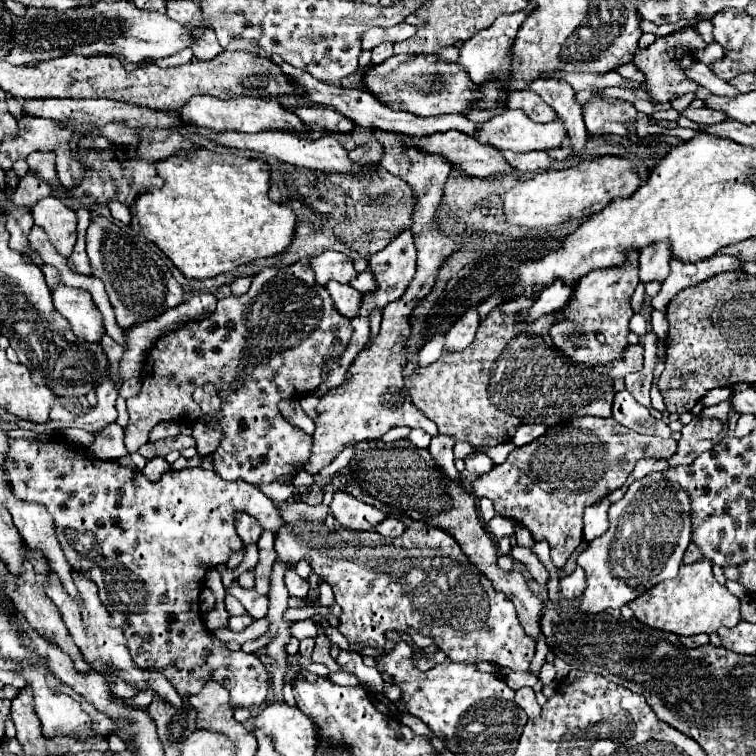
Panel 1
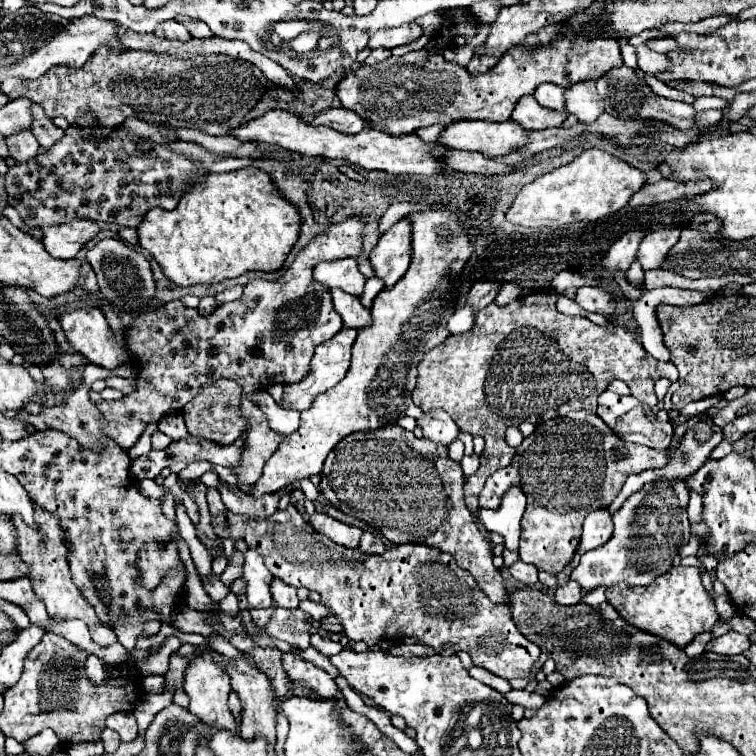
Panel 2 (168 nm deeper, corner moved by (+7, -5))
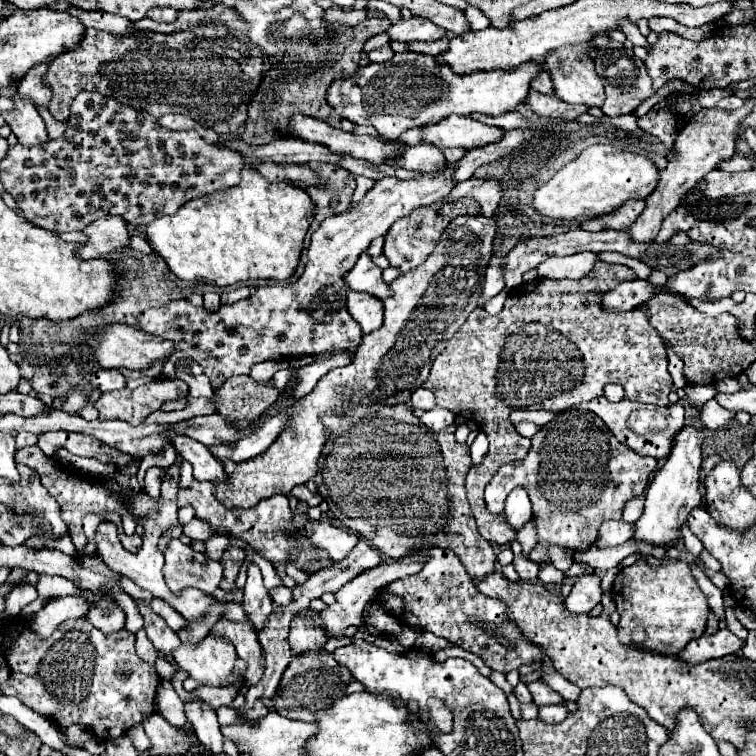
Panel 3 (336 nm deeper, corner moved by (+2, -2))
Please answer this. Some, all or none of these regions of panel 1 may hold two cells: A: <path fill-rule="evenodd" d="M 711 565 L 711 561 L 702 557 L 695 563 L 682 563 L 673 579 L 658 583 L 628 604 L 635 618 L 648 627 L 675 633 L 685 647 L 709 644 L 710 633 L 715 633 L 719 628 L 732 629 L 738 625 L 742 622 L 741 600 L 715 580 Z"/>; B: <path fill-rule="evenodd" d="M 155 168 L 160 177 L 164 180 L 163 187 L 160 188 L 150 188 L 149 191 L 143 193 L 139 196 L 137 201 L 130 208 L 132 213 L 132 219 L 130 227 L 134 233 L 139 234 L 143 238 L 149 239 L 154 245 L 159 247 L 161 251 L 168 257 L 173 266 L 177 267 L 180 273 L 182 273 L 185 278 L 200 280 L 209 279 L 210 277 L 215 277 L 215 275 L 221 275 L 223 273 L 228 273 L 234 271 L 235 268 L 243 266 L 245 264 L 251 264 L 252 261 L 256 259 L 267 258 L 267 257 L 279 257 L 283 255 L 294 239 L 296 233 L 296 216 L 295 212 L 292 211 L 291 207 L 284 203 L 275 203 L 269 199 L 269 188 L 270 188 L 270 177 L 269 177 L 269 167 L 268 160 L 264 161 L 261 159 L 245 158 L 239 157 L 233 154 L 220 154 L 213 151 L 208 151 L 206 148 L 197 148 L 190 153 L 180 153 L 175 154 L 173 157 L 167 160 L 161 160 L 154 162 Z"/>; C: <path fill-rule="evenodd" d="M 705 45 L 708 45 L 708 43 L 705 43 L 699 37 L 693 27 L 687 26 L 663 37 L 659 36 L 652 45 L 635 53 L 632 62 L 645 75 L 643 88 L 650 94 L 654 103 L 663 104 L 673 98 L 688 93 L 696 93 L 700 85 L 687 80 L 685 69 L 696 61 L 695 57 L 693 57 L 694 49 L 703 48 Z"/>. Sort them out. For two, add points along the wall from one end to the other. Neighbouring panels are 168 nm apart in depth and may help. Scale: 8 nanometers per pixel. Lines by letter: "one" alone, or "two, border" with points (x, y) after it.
A: two, border (708, 634), (700, 633), (679, 636)
B: one
C: one

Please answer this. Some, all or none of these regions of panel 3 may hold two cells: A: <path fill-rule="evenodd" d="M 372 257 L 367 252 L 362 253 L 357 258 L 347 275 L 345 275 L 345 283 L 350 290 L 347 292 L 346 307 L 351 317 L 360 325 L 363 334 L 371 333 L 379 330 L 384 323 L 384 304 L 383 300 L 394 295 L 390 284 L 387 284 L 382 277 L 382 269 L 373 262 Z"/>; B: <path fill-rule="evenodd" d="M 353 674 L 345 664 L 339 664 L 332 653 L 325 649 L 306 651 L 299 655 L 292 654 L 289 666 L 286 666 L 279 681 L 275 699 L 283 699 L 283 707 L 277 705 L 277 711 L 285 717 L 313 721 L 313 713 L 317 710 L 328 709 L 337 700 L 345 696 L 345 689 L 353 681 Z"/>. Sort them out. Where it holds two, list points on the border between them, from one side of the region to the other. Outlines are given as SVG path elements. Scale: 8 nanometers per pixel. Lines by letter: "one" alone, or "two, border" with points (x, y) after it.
A: two, border (350, 290), (368, 292), (382, 300)
B: one

